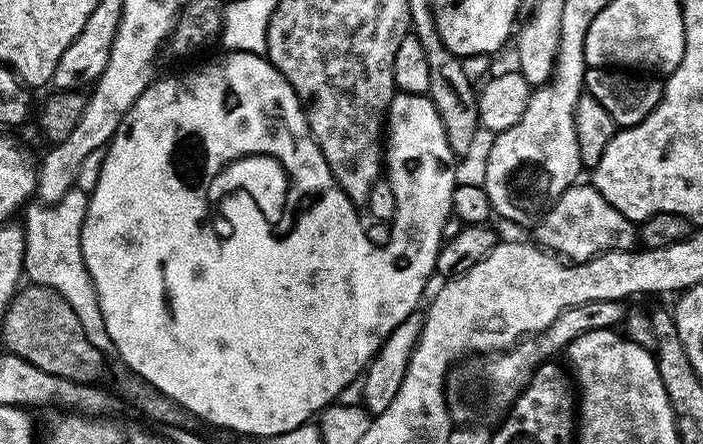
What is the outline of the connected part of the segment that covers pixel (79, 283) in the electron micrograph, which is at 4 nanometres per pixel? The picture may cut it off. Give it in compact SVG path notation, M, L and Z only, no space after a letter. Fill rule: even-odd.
M74 187L58 198L58 202L32 202L23 209L24 276L31 283L41 284L62 294L62 298L74 306L74 314L78 314L78 322L82 322L86 338L90 338L90 343L98 346L101 354L108 358L115 353L116 347L106 330L106 318L102 318L96 287L86 270L82 254L82 222L86 218L88 197L89 193Z

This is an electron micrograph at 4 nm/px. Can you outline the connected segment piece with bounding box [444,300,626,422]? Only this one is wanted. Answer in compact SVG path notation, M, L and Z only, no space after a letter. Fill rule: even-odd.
M603 300L602 302L586 302L582 306L567 308L555 322L542 334L544 340L544 352L535 343L535 339L528 338L515 345L511 350L505 350L499 354L492 354L483 364L483 359L472 358L467 362L457 363L451 370L444 382L444 401L448 403L448 411L456 422L468 422L472 416L472 404L468 399L472 396L472 380L481 376L484 379L484 404L488 408L497 408L500 414L507 413L512 403L528 383L528 377L532 375L537 364L545 357L552 358L555 352L563 353L568 345L572 344L582 334L602 330L603 328L615 329L616 323L623 321L626 316L625 305L619 300Z

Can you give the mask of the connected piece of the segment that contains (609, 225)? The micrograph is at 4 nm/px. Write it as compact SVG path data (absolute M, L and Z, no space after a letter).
M591 183L570 185L554 202L554 206L534 226L535 243L568 262L589 260L603 252L627 252L638 244L638 228L626 219Z

